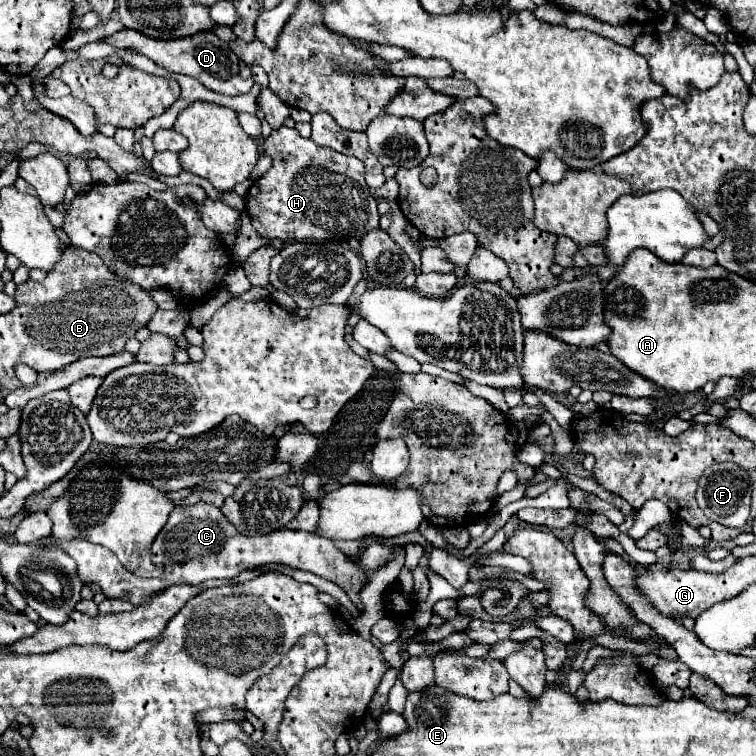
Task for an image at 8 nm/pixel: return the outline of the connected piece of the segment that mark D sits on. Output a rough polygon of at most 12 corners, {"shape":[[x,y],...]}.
{"shape":[[124,29],[106,39],[222,95],[244,95],[238,57],[214,33],[154,39]]}

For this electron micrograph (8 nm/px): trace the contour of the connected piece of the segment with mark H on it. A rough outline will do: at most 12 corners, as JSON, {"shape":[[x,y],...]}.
{"shape":[[288,127],[244,197],[260,237],[378,227],[360,159]]}

